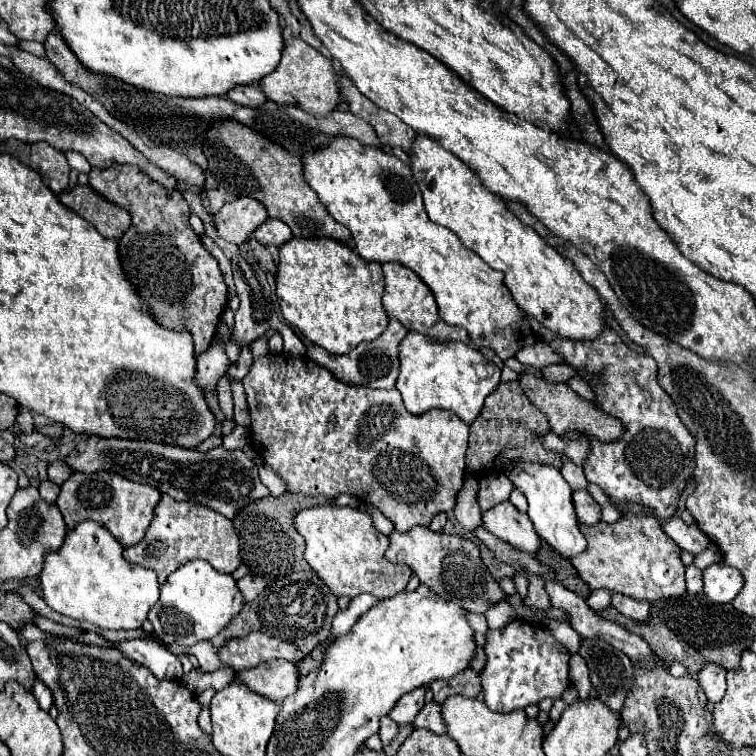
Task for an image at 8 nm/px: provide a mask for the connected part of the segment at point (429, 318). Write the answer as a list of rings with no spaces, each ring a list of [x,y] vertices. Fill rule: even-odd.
[[[385,262],[383,264],[383,274],[385,274],[383,306],[385,306],[387,314],[389,314],[389,318],[397,318],[399,322],[403,322],[403,326],[407,330],[415,330],[415,332],[427,334],[429,338],[439,340],[439,342],[447,342],[447,340],[457,340],[457,342],[465,342],[465,344],[471,342],[465,328],[461,328],[461,326],[449,326],[449,324],[445,324],[441,320],[441,316],[437,312],[437,302],[435,302],[433,292],[407,266],[403,266],[399,262]]]

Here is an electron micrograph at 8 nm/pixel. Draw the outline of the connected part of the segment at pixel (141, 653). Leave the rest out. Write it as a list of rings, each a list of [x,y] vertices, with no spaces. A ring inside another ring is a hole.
[[[145,638],[123,640],[123,642],[115,642],[113,648],[129,656],[131,660],[147,666],[157,680],[179,680],[183,676],[179,658],[171,654],[167,648],[155,644],[153,640],[145,640]]]

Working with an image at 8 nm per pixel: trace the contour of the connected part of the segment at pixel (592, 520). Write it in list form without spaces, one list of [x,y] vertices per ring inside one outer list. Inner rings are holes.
[[[587,490],[573,492],[573,504],[575,504],[575,512],[581,524],[593,526],[601,520],[601,506],[593,500],[593,496]]]

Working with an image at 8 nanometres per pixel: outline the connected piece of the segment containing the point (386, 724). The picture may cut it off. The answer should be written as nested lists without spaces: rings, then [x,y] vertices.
[[[383,716],[383,718],[381,718],[381,728],[379,728],[381,742],[383,742],[383,744],[389,744],[395,734],[397,734],[397,724],[395,724],[389,716]]]

